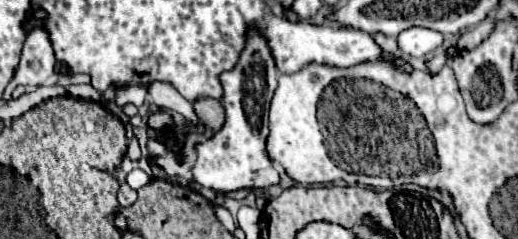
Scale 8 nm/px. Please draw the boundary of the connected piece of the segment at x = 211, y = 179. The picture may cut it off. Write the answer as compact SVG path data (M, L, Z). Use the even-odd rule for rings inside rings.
M248 30L246 44L240 52L236 66L220 74L220 84L224 88L224 96L220 98L220 102L224 106L226 120L220 130L196 144L196 162L190 168L194 182L216 192L216 198L212 202L214 206L224 206L226 196L230 192L238 192L242 188L256 190L280 184L280 170L274 166L266 152L266 140L270 132L268 110L272 94L278 86L278 68L268 40L260 30Z

